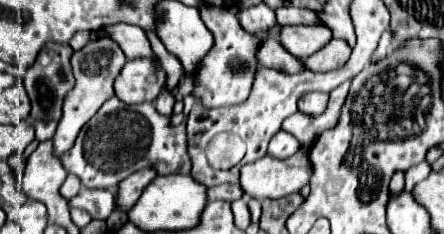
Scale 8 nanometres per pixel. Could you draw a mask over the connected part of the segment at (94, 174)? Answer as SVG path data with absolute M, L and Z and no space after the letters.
M117 97L103 103L83 125L73 147L61 155L61 161L63 167L75 173L89 189L115 189L125 177L143 167L155 167L159 175L191 173L185 123L171 125L171 115L157 113L153 103L125 105Z

